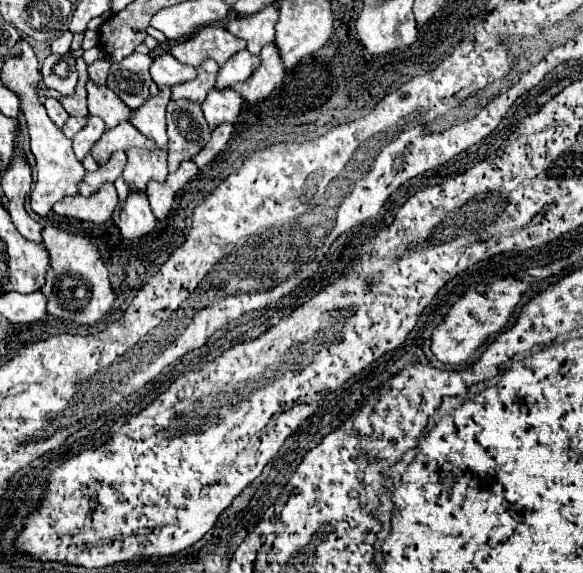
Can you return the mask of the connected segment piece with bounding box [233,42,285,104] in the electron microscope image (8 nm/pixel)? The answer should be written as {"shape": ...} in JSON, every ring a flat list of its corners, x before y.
{"shape":[[269,42,261,50,261,64,259,64,259,68,245,82,233,84,233,88,237,92,241,92,241,96,249,104,255,104,259,100,267,98,273,92,273,88,277,88,281,84,283,76,285,76,285,70,283,70,283,64,281,64,279,48,275,46,275,42]]}

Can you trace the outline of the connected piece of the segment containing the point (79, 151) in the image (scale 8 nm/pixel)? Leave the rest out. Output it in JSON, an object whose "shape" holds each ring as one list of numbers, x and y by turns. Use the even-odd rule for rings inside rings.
{"shape":[[87,116,87,124,75,134,73,138,73,152,79,160,85,158,85,154,89,154,91,146,101,138,101,134,105,132,105,122,99,116]]}

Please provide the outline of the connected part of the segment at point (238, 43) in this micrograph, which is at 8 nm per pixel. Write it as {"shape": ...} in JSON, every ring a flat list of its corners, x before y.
{"shape":[[207,24,187,40,177,42,171,48,171,54,183,64,197,68,197,64,201,64,205,58,213,58,217,60,217,64,225,64,225,60,229,60,229,56,233,56,233,52,239,52,241,48,245,48,245,40,229,34,227,28,219,24]]}

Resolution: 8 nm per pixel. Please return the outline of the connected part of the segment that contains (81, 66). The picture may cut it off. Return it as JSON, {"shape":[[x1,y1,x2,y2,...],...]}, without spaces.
{"shape":[[79,56,77,58,77,72,79,72,79,82,77,82,77,88,75,88,75,94,73,96,61,96,59,92,55,90,47,90,45,96,51,96,51,98,57,98,63,108,69,112,69,116,87,116,87,92,85,92,85,82,89,80,87,72,85,72,87,64,85,60]]}

